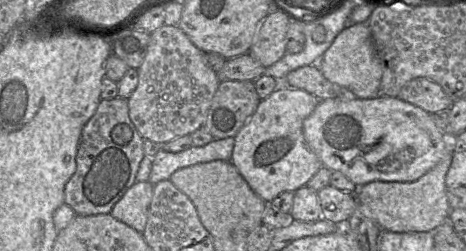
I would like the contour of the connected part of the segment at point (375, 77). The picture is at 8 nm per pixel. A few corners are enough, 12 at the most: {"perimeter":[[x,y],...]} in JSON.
{"perimeter":[[369,23],[345,28],[321,73],[356,98],[380,95],[382,63]]}

